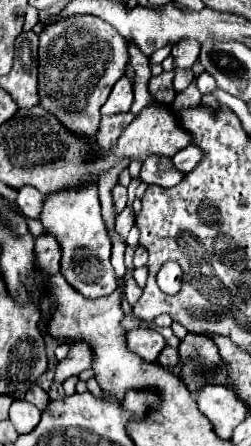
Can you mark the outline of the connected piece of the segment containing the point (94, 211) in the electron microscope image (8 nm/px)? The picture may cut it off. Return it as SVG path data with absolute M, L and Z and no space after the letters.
M96 184L84 186L80 190L56 192L46 196L44 210L40 216L48 234L52 234L62 246L62 274L66 282L76 288L86 298L108 296L116 290L116 274L110 264L110 238L106 224L100 214L100 200Z

